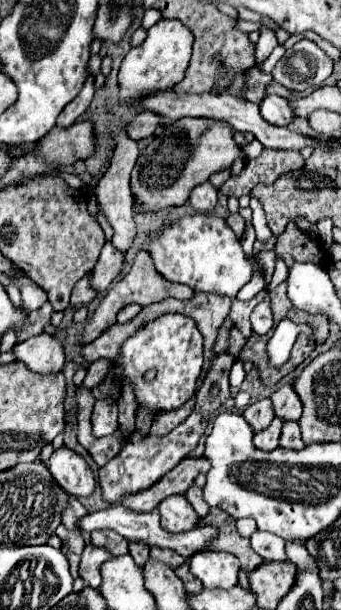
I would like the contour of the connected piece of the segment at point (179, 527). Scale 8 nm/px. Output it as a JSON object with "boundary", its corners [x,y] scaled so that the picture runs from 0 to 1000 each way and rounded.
{"boundary":[[[496,813],[490,820],[478,820],[478,826],[466,826],[466,839],[472,839],[472,862],[501,872],[554,872],[578,862],[584,846],[566,836],[566,830],[548,823],[543,813]]]}

